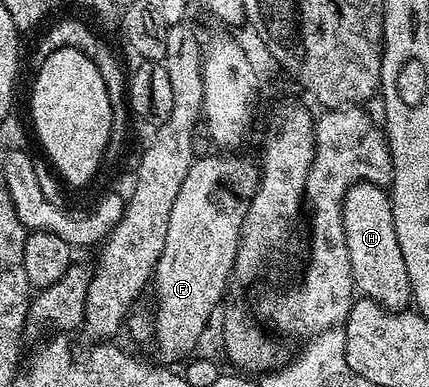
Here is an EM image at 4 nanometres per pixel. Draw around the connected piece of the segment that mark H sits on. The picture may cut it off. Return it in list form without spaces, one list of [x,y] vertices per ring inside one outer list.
[[[353,184],[342,203],[342,217],[355,289],[385,308],[405,309],[411,303],[412,293],[408,266],[404,266],[404,254],[400,254],[400,242],[396,238],[389,191],[381,184]]]

